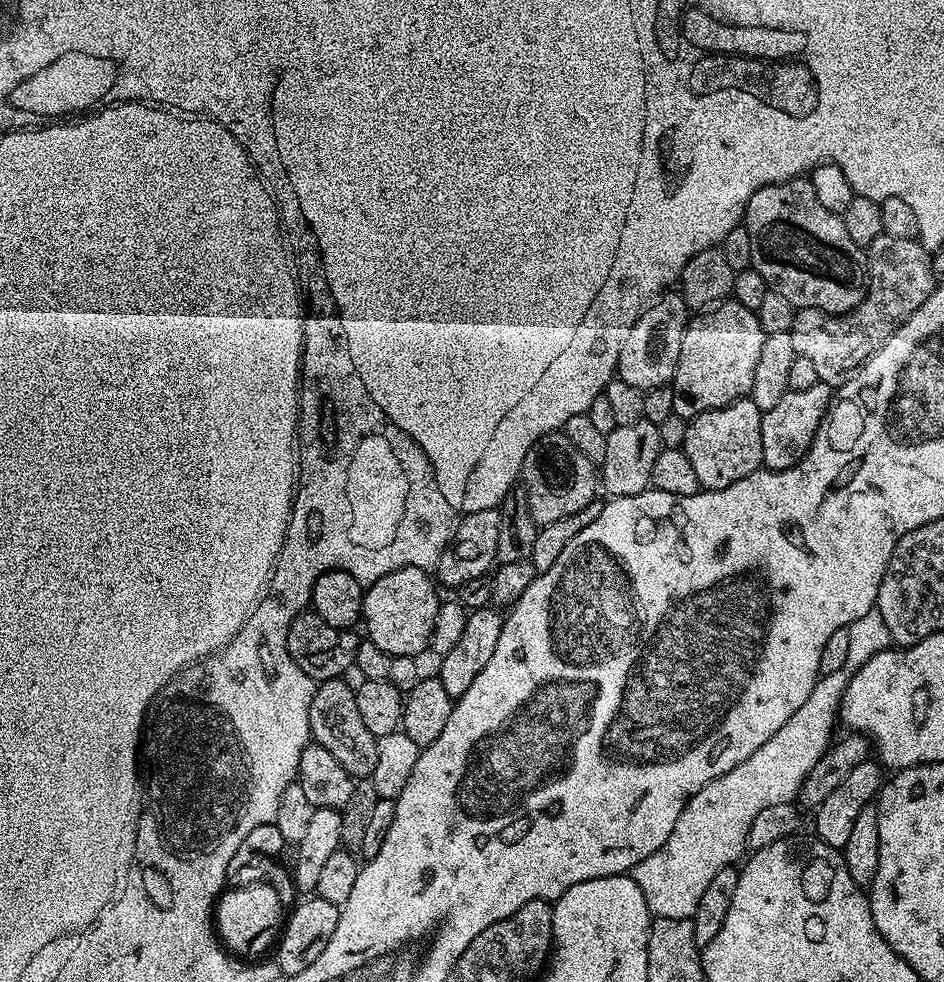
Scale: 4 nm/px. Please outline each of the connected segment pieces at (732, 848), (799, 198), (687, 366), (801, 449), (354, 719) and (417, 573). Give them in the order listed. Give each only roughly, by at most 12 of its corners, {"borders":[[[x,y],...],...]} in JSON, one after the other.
{"borders":[[[878,611],[846,668],[746,762],[686,802],[632,868],[653,917],[691,920],[750,826],[799,797],[833,743],[849,670],[893,647]],[[811,179],[755,192],[752,267],[793,308],[843,316],[865,249]],[[731,298],[684,330],[675,415],[745,399],[765,335]],[[833,385],[788,391],[762,413],[767,471],[808,453]],[[322,680],[310,702],[311,739],[354,778],[380,764],[356,688]],[[425,569],[367,585],[362,628],[378,650],[416,658],[442,603]]]}

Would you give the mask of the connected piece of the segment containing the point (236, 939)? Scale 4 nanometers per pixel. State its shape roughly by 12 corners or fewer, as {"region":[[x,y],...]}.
{"region":[[229,887],[214,909],[225,949],[260,956],[281,935],[279,894]]}

